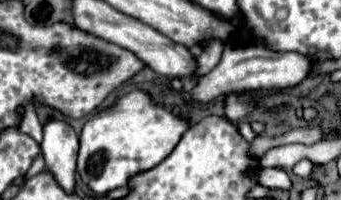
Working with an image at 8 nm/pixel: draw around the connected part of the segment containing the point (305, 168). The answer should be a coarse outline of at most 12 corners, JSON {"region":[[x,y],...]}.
{"region":[[312,161],[296,163],[292,171],[298,177],[312,177],[320,165]]}

